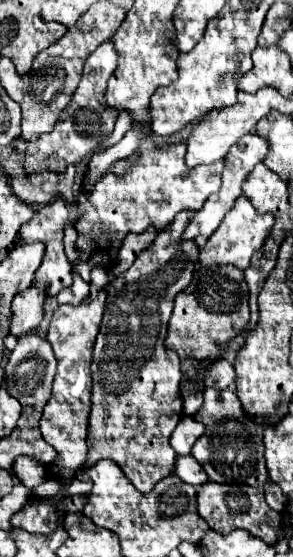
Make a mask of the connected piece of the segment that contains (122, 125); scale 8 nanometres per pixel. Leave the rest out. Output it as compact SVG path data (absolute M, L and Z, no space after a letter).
M127 111L121 112L118 120L116 121L113 132L104 141L102 147L106 149L117 144L124 137L126 132L132 128L132 124L132 118L130 114Z

